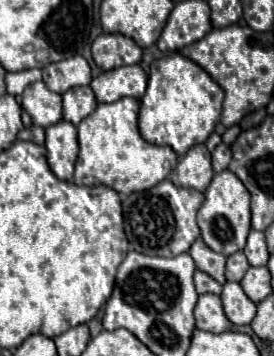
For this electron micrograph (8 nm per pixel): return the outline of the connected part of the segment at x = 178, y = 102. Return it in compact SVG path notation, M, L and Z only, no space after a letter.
M174 52L150 66L148 88L140 100L138 126L146 142L156 146L170 146L176 154L186 154L196 144L206 142L220 120L224 90L202 70L196 62Z

